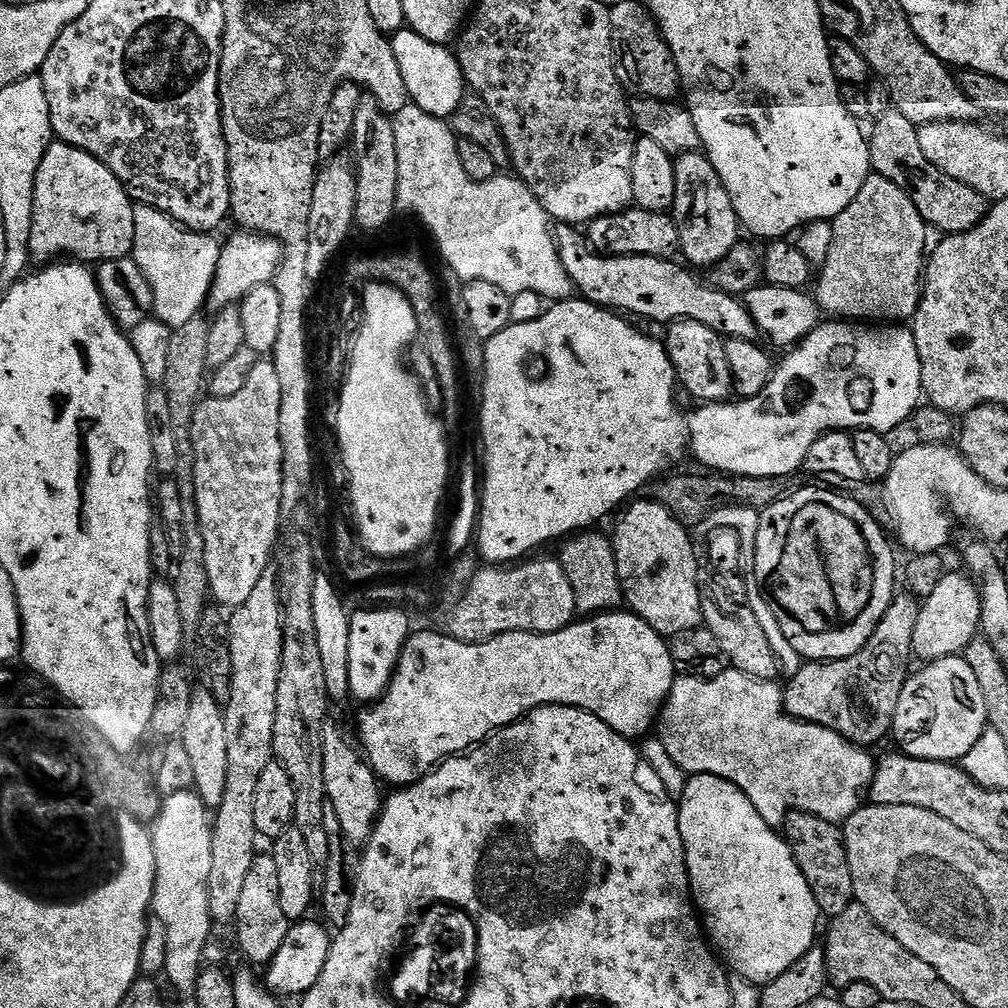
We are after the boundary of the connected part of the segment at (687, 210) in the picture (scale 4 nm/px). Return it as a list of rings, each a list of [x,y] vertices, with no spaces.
[[[703,151],[684,152],[681,156],[675,157],[675,161],[674,206],[670,215],[678,226],[680,252],[682,256],[689,260],[687,263],[693,269],[701,270],[700,268],[705,268],[705,270],[711,270],[715,268],[718,262],[722,262],[726,258],[726,254],[730,254],[730,250],[734,250],[736,244],[741,243],[742,225],[734,210],[734,202],[726,190],[726,186],[722,186],[722,178],[718,178],[718,170],[714,170],[714,166],[709,162]]]

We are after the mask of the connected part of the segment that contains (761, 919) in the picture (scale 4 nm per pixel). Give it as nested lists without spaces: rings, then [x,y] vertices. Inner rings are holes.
[[[702,774],[701,776],[689,775],[688,784],[684,787],[684,791],[680,793],[678,800],[680,833],[684,843],[688,881],[692,887],[692,899],[699,915],[702,917],[703,927],[706,929],[707,939],[714,945],[715,951],[722,957],[723,963],[735,975],[746,978],[750,982],[761,986],[769,984],[774,978],[786,974],[786,970],[790,970],[790,966],[794,966],[794,962],[798,962],[798,958],[802,958],[802,954],[806,954],[817,943],[816,923],[822,920],[822,913],[816,904],[814,894],[810,890],[810,886],[794,858],[792,845],[788,843],[787,839],[777,829],[770,827],[764,821],[762,814],[758,814],[758,810],[754,810],[754,802],[750,802],[750,798],[746,798],[746,794],[742,794],[742,790],[738,790],[738,786],[734,786],[717,776],[711,776],[710,774]]]

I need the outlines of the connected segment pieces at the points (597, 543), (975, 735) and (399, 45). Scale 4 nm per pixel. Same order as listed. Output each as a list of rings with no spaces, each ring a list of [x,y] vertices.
[[[581,530],[559,545],[558,559],[562,570],[566,570],[566,578],[570,578],[570,586],[574,586],[576,611],[580,614],[610,612],[619,609],[624,600],[611,539],[596,531],[600,530]]]
[[[963,655],[947,656],[941,660],[925,663],[917,676],[909,675],[904,682],[902,698],[898,698],[898,710],[894,714],[891,735],[896,736],[899,751],[905,756],[922,758],[923,760],[963,761],[965,754],[982,738],[985,728],[989,727],[986,714],[986,701],[982,698],[982,689],[978,686],[978,678],[974,678],[974,670],[963,658]]]
[[[411,30],[395,33],[391,41],[394,58],[398,58],[398,70],[402,70],[402,78],[406,81],[409,101],[431,116],[452,117],[466,95],[464,75],[453,49],[442,44],[432,44]]]

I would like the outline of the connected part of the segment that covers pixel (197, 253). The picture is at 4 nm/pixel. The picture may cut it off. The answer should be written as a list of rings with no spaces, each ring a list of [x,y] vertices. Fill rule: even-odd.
[[[145,204],[134,207],[134,246],[132,259],[138,262],[138,270],[146,274],[146,282],[150,282],[150,290],[154,290],[154,316],[166,327],[173,329],[186,326],[190,318],[201,315],[208,303],[208,291],[214,282],[214,274],[220,257],[219,239],[212,234],[190,232],[183,224],[176,223],[166,214],[154,210]]]

